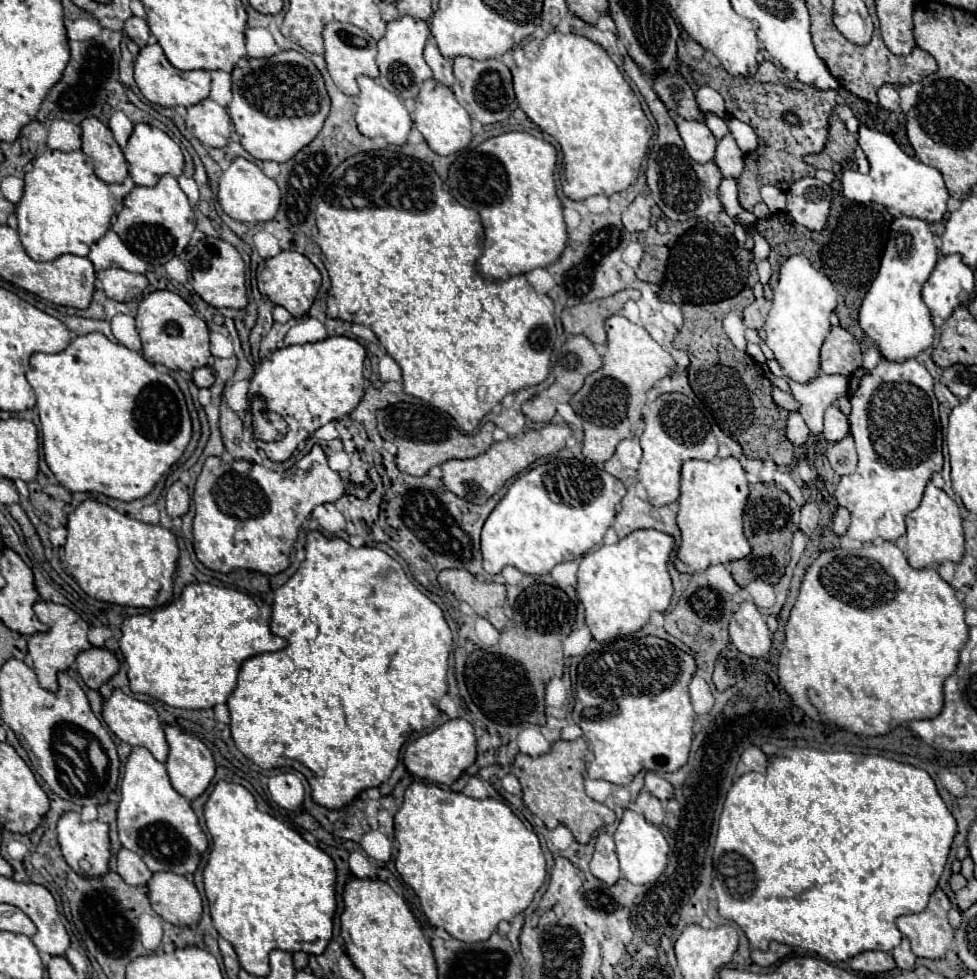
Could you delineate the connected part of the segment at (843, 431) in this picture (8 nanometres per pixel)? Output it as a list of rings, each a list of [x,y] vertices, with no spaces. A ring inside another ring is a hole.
[[[830,405],[824,415],[824,437],[830,443],[842,441],[846,435],[850,435],[850,425],[846,415],[840,411],[838,405]]]

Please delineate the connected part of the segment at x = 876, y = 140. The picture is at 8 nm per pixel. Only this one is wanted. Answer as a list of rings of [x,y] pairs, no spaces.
[[[860,127],[858,145],[870,161],[870,173],[862,175],[850,169],[842,173],[842,189],[850,201],[874,201],[888,209],[896,209],[906,217],[916,217],[928,223],[940,223],[946,217],[946,203],[950,195],[938,169],[906,155],[890,135],[868,127]]]

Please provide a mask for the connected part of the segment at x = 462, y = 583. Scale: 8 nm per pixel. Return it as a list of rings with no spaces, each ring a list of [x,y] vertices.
[[[444,569],[438,573],[438,583],[442,589],[454,593],[458,601],[466,601],[480,617],[488,619],[496,629],[504,629],[506,615],[504,615],[504,601],[506,601],[506,587],[498,583],[480,583],[472,573],[466,569]]]

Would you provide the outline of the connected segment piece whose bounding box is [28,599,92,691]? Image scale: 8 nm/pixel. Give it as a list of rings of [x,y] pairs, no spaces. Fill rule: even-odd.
[[[36,601],[34,605],[34,611],[38,615],[38,619],[46,625],[50,625],[50,631],[46,633],[34,633],[30,639],[28,639],[28,653],[32,657],[32,667],[38,675],[38,681],[40,681],[40,687],[44,687],[46,691],[56,691],[58,689],[58,673],[60,671],[66,671],[78,657],[80,651],[86,651],[90,649],[90,641],[88,641],[88,623],[76,615],[72,609],[64,607],[64,605],[58,605],[58,603],[48,603],[48,601]]]

